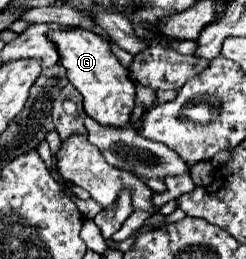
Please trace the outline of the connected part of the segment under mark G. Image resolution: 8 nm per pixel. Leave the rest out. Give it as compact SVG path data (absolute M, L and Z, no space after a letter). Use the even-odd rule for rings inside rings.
M80 28L52 32L50 38L58 44L60 62L66 68L70 84L84 96L84 112L102 126L126 128L136 104L136 84L128 78L128 70L112 54L110 44L104 38Z

